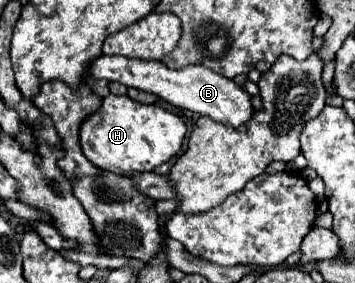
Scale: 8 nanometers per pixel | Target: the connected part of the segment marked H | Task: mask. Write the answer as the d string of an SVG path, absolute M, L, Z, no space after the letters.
M112 93L102 99L102 107L92 117L88 117L80 129L80 145L84 155L94 165L112 173L152 171L158 165L170 161L180 151L184 137L186 125L174 113Z

